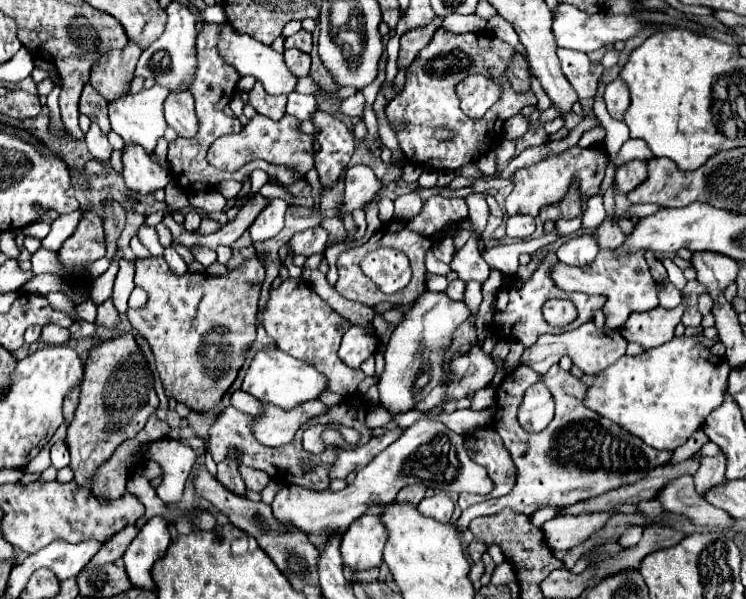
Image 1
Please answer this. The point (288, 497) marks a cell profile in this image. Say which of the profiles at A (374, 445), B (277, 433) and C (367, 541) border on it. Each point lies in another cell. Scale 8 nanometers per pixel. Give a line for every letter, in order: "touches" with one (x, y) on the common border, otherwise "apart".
A: touches (381, 451)
B: apart
C: touches (352, 524)

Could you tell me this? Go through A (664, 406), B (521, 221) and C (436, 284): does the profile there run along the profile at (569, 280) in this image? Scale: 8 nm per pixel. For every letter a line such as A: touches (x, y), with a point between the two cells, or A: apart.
A: apart
B: apart
C: apart

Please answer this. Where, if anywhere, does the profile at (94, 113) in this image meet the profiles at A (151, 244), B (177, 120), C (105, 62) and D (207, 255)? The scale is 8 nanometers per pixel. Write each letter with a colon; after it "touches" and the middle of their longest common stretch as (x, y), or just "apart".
A: apart
B: apart
C: touches (99, 93)
D: apart

